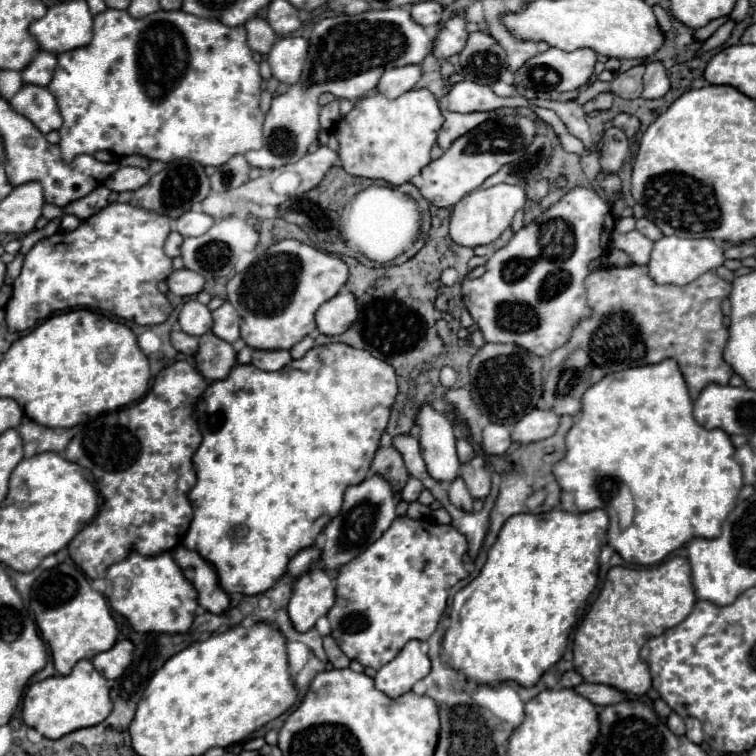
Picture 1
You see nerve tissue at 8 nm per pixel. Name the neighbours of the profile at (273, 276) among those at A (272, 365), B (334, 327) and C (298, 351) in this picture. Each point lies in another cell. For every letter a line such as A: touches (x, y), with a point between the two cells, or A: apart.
A: touches (272, 349)
B: touches (321, 305)
C: touches (300, 339)

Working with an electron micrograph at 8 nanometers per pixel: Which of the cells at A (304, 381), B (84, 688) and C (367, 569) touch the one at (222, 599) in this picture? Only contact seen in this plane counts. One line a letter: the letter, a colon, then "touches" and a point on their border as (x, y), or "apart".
A: touches (210, 564)
B: apart
C: apart

